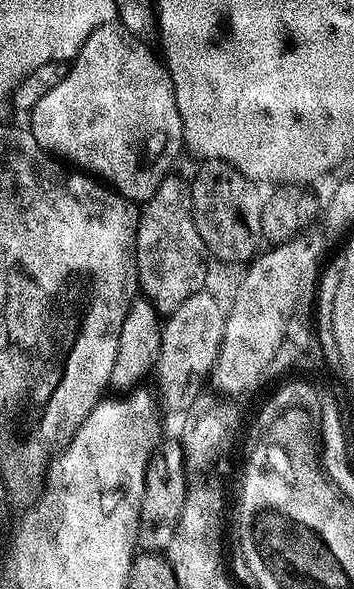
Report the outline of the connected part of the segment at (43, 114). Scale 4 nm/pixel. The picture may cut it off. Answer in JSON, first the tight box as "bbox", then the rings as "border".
{"bbox":[27,22,185,202],"border":[[[120,22],[99,26],[72,57],[63,82],[54,86],[27,116],[27,127],[44,152],[76,166],[134,202],[149,200],[159,190],[165,177],[174,171],[173,163],[177,155],[182,155],[185,138],[169,69],[149,48]]]}

